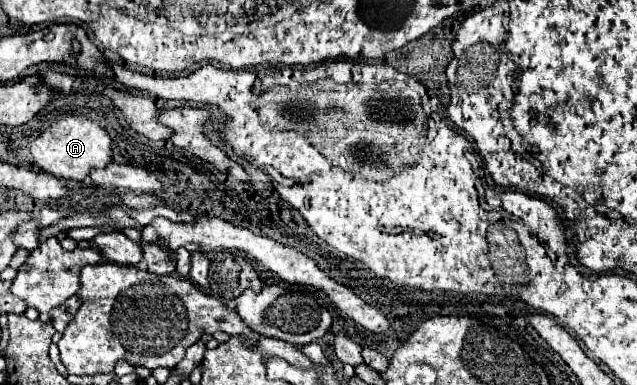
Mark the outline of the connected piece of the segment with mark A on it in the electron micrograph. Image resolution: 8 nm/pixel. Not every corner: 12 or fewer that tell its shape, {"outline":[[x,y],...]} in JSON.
{"outline":[[85,113],[59,119],[33,143],[33,161],[83,181],[109,165],[109,133]]}

